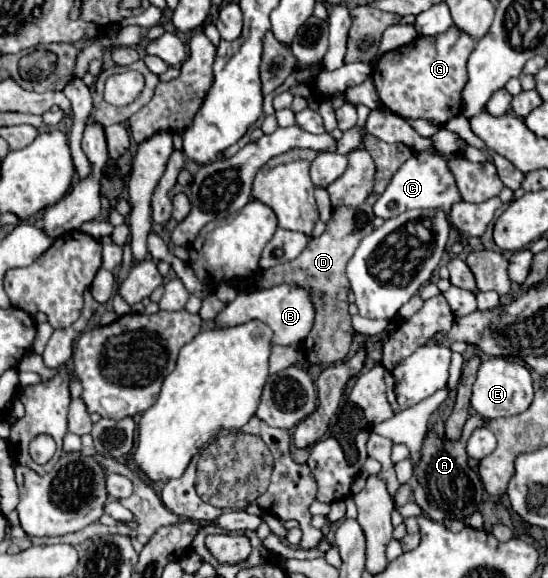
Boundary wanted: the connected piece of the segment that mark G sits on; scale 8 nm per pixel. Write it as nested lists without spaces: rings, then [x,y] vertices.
[[[450,27],[446,33],[440,37],[418,37],[412,43],[390,51],[380,57],[372,79],[376,85],[376,91],[380,95],[380,101],[396,115],[400,117],[424,117],[436,123],[446,123],[454,115],[460,115],[460,89],[464,87],[466,81],[466,59],[474,49],[474,39],[468,37],[466,33],[460,33],[460,29]]]

